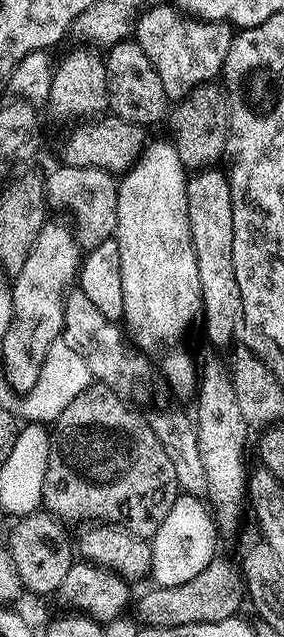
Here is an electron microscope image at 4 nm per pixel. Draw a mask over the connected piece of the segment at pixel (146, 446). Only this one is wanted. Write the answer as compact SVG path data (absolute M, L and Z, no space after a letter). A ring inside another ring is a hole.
M92 384L85 388L80 395L77 395L71 404L53 423L51 430L51 451L49 452L49 464L45 472L45 488L43 489L43 506L50 513L54 514L60 520L68 520L67 518L87 518L83 520L102 520L105 522L114 522L122 524L127 529L133 531L137 536L148 540L155 537L157 528L161 528L161 520L165 520L165 516L169 516L169 512L173 508L173 504L179 498L181 493L177 480L177 473L174 471L173 463L165 454L165 448L161 446L161 440L157 440L156 433L150 428L146 417L135 410L130 410L125 403L121 394L113 388L109 388L102 384Z

